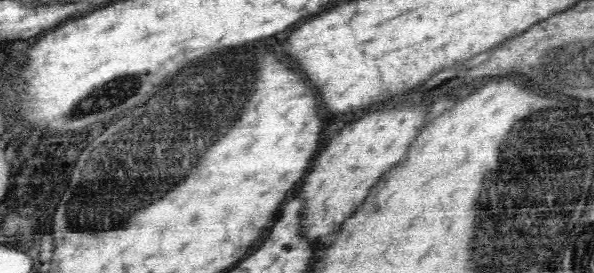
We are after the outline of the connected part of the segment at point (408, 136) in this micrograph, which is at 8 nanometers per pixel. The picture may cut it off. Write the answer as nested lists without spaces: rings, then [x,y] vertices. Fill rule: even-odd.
[[[396,102],[395,110],[367,114],[355,124],[347,124],[339,138],[335,138],[315,160],[311,172],[301,186],[301,210],[299,210],[299,236],[307,242],[315,242],[321,236],[337,232],[339,224],[363,204],[369,190],[391,170],[405,154],[409,142],[415,138],[415,128],[430,104],[404,106]]]

